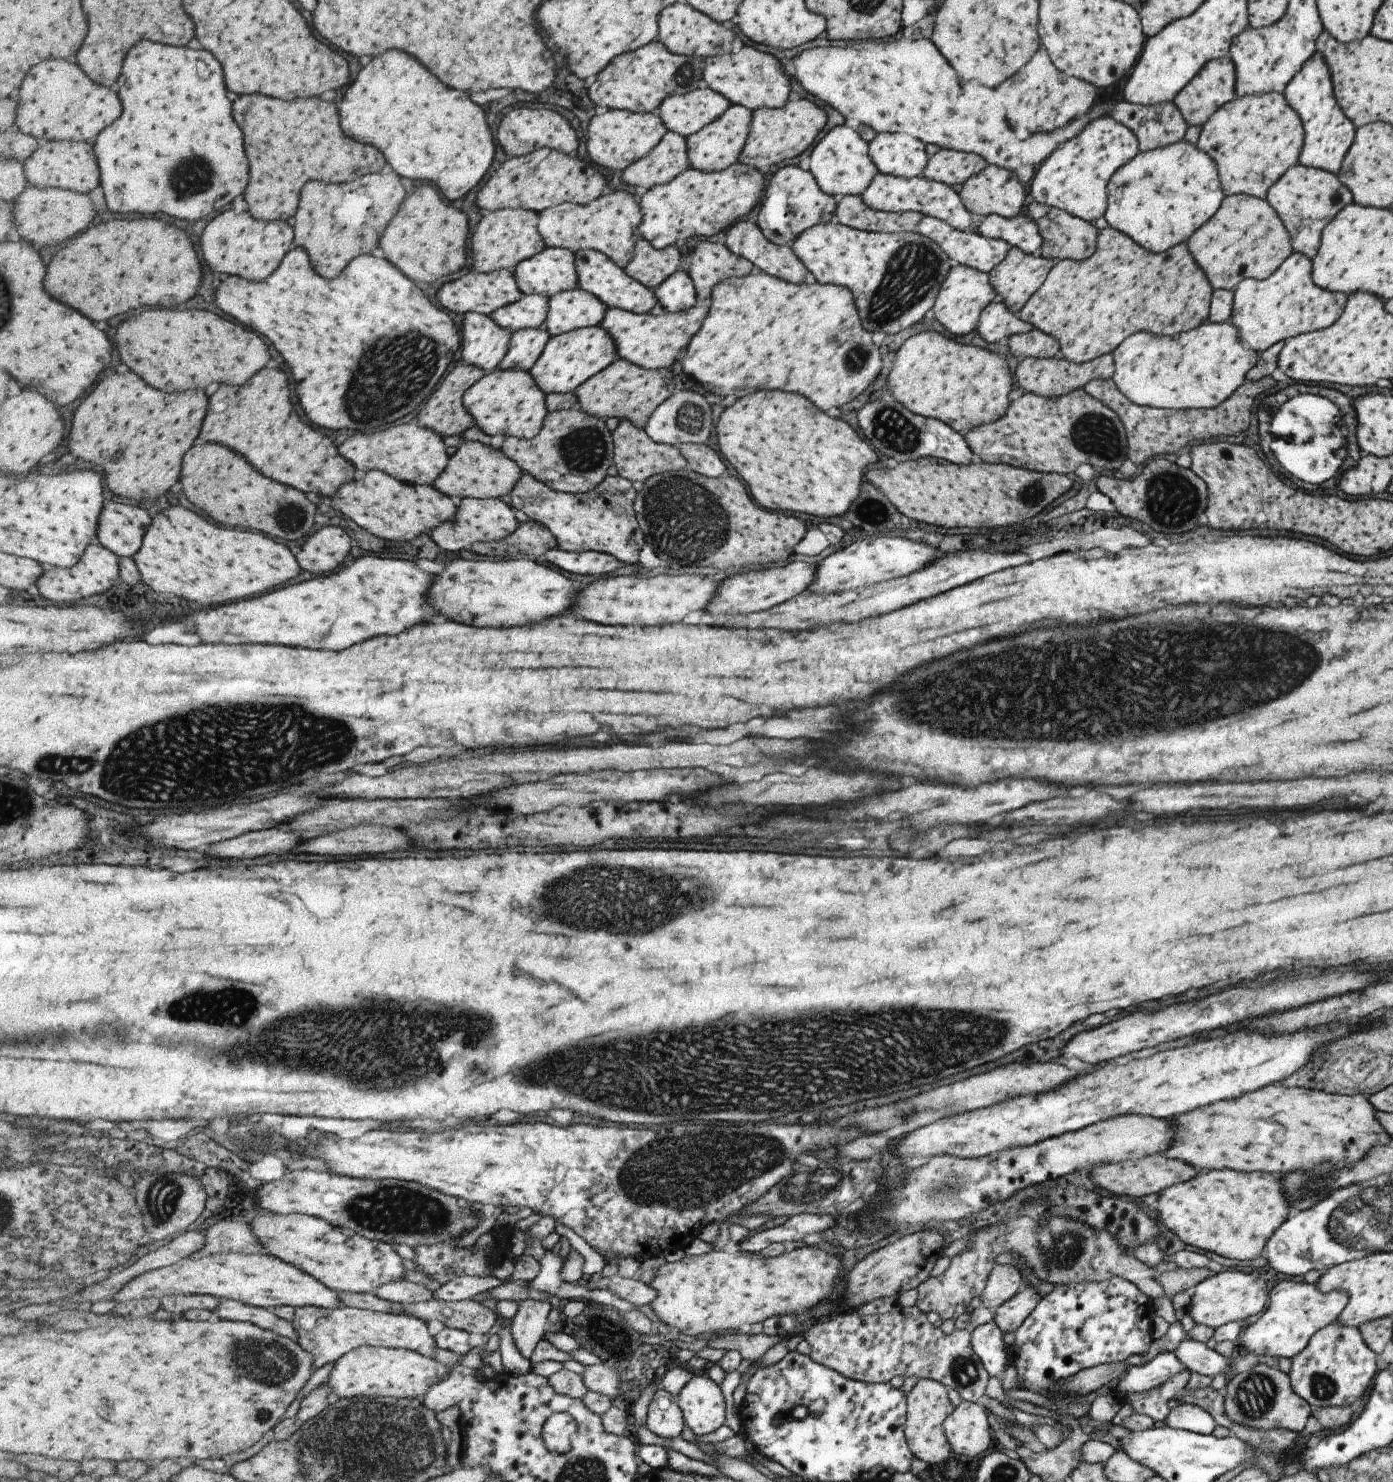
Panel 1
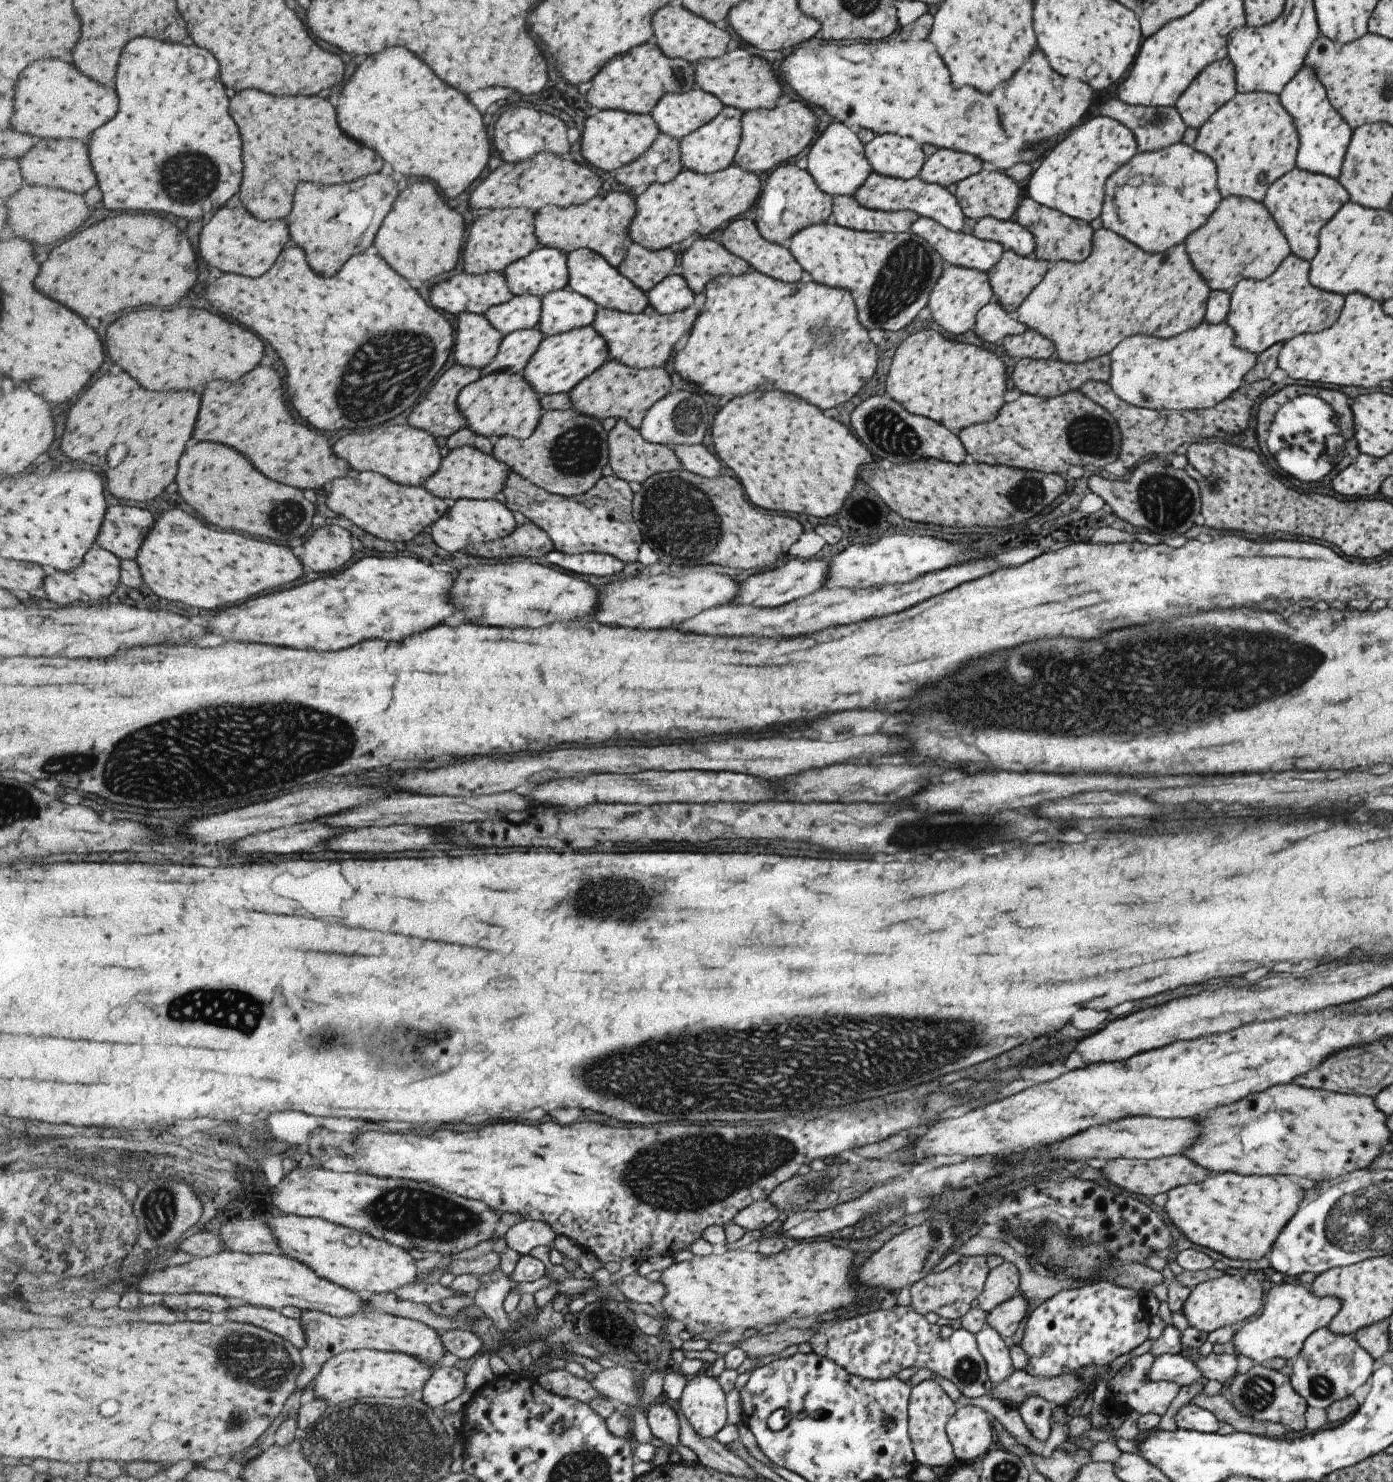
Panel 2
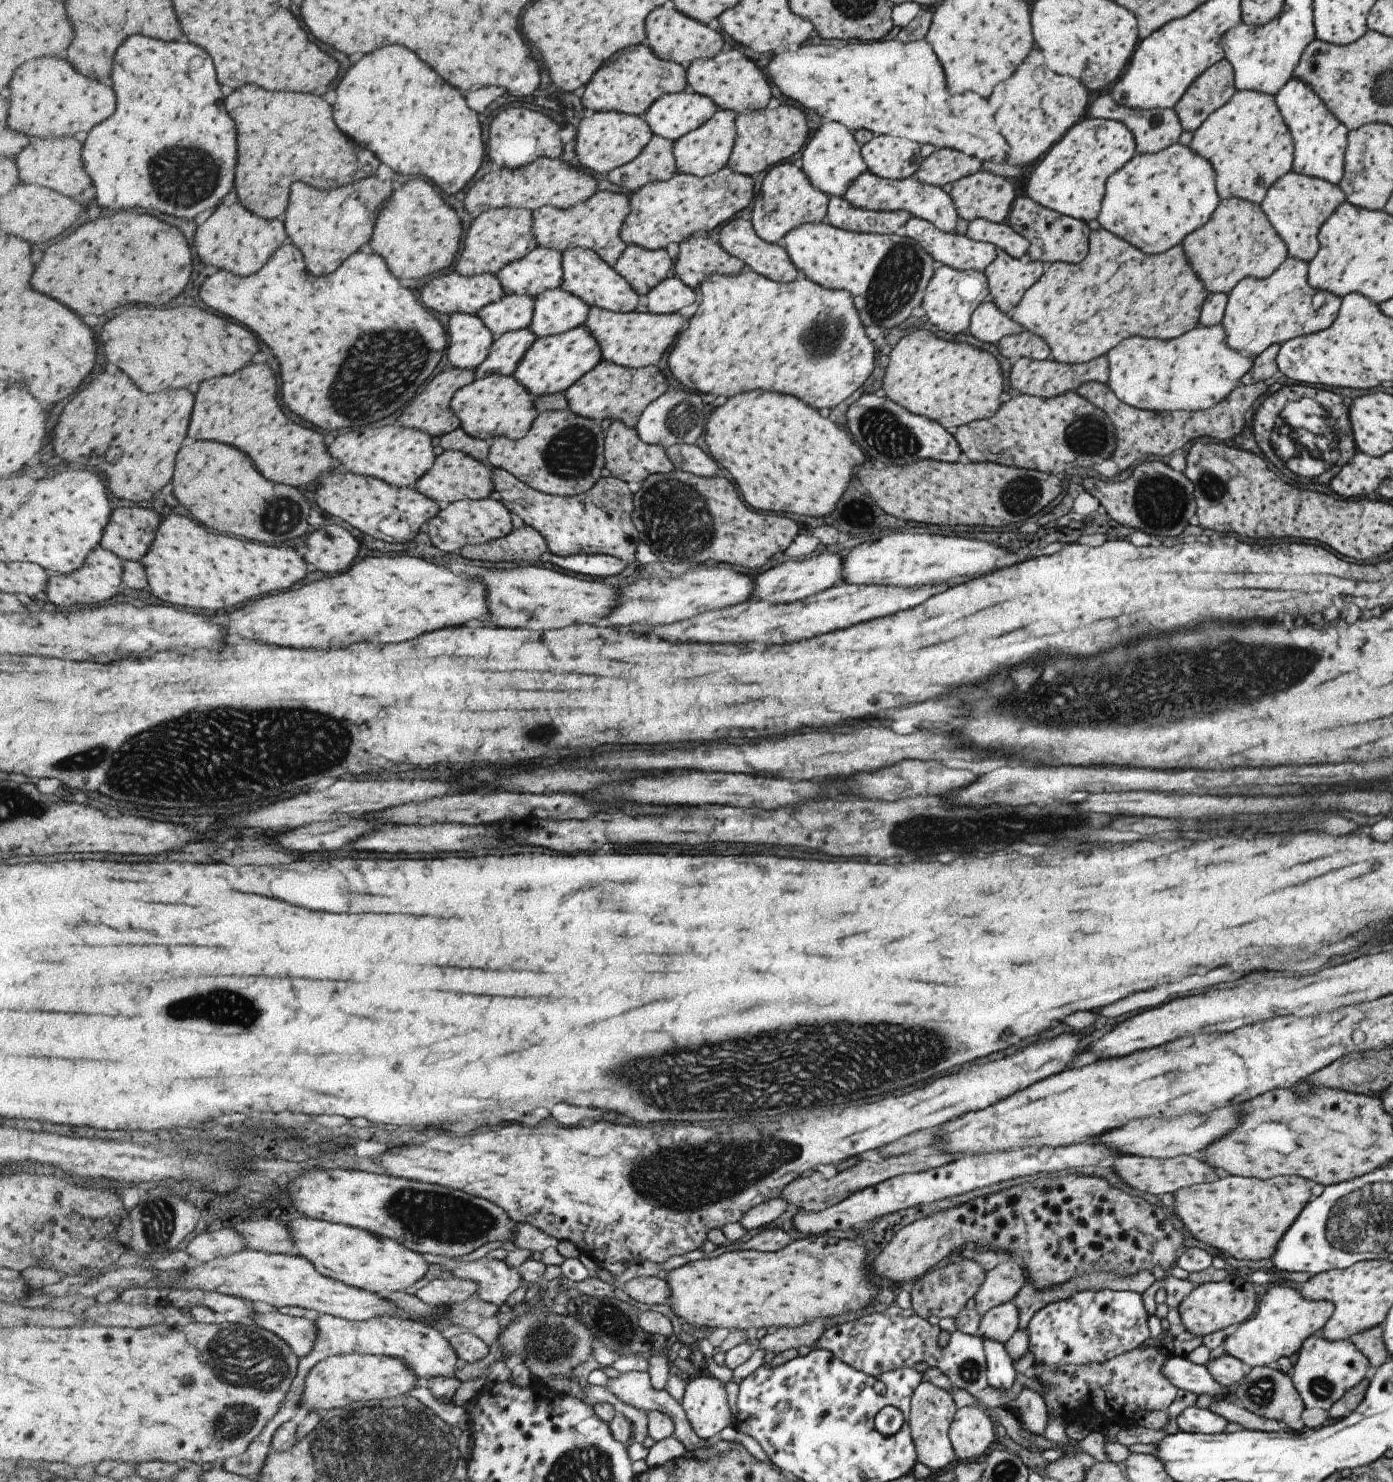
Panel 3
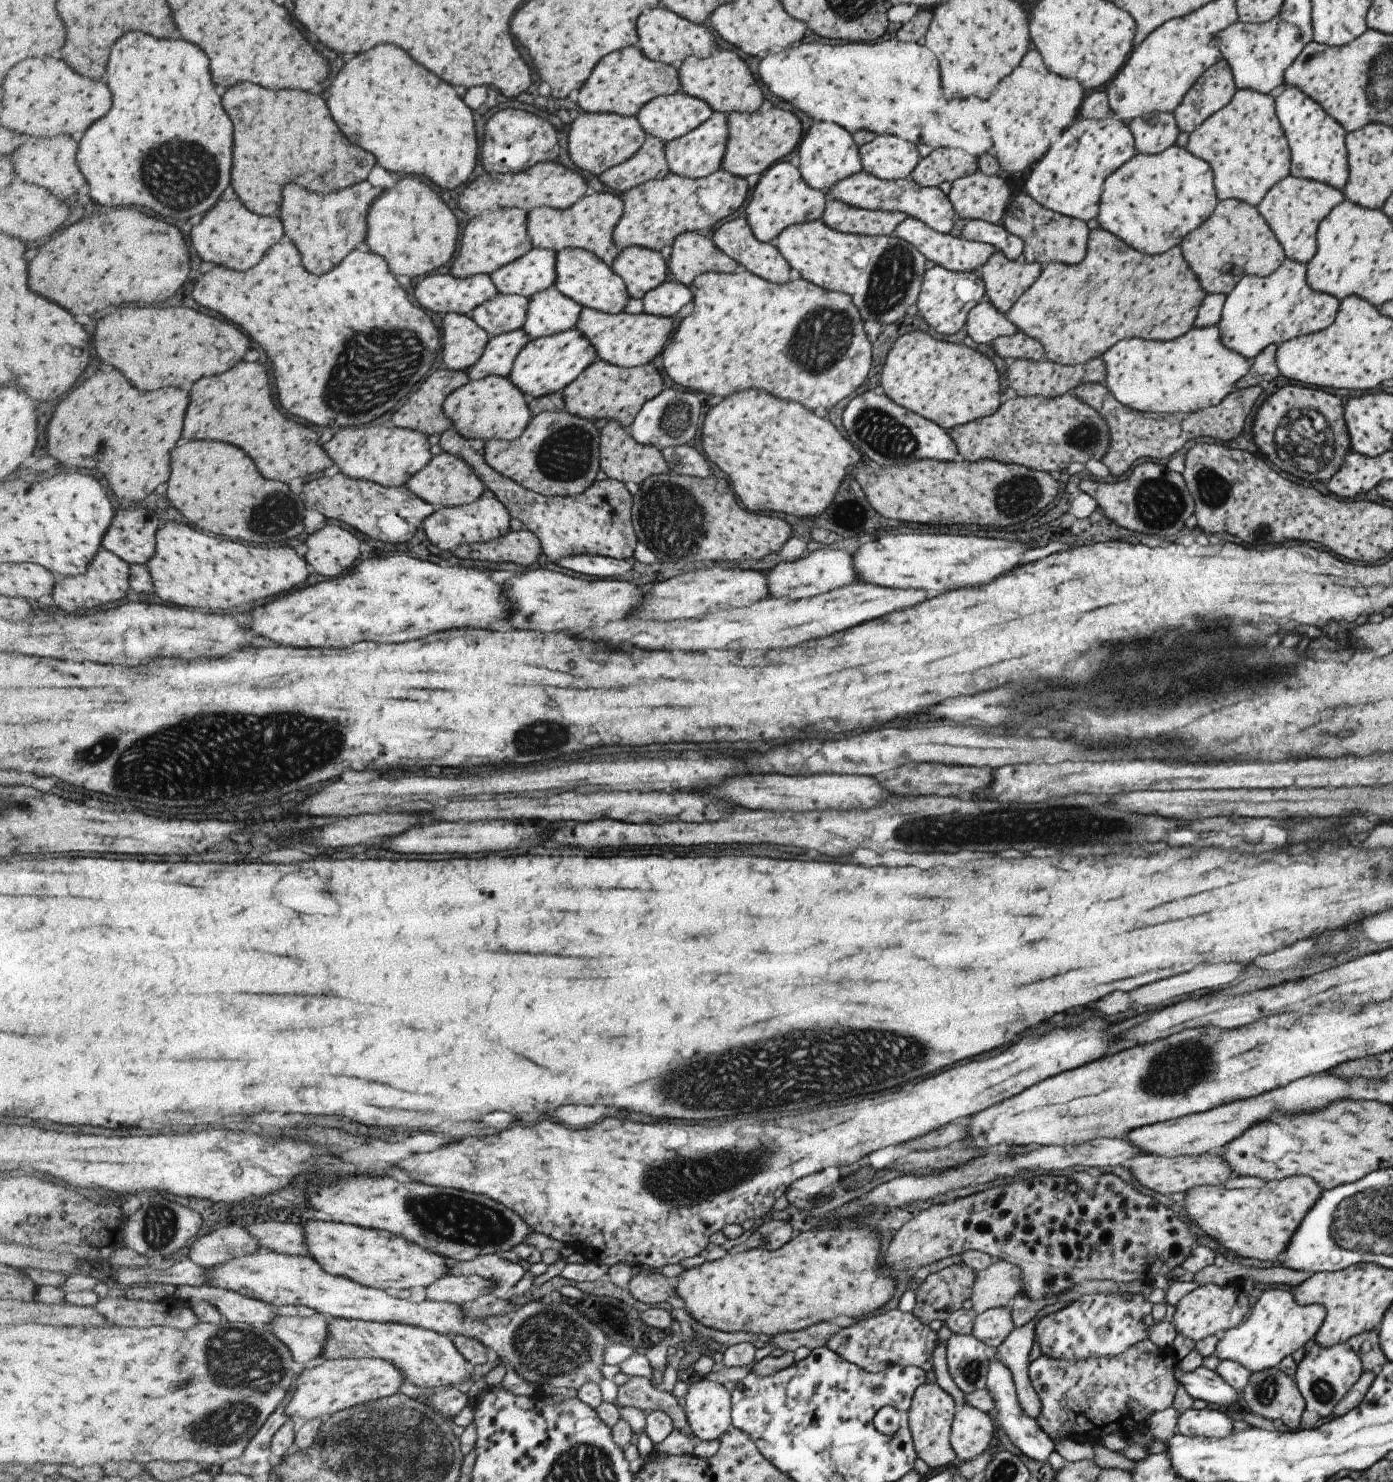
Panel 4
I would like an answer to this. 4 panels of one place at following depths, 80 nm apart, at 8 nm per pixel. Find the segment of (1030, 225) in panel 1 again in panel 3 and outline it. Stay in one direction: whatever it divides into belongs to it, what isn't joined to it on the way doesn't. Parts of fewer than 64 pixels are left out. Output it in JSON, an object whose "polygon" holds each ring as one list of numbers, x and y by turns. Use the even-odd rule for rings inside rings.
{"polygon":[[982,218,969,221,966,234,971,240,995,245,1009,256,1019,259,1028,252,1029,241,1015,232,1007,222,994,223]]}

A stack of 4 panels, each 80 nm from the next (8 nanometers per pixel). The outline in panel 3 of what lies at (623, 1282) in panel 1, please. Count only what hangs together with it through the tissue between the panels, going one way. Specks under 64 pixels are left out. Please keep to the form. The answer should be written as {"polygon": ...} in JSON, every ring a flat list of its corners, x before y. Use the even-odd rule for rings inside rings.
{"polygon":[[636,1277,622,1286,628,1296,645,1304,657,1306,670,1300,671,1287,667,1279,656,1277]]}

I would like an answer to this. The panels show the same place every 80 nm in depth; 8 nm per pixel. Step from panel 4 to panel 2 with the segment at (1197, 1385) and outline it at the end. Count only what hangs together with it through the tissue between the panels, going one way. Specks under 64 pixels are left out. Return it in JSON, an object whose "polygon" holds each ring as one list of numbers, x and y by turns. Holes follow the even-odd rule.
{"polygon":[[1179,1353,1159,1355,1146,1372,1149,1381,1173,1381,1179,1386,1190,1385,1201,1377,1190,1360]]}

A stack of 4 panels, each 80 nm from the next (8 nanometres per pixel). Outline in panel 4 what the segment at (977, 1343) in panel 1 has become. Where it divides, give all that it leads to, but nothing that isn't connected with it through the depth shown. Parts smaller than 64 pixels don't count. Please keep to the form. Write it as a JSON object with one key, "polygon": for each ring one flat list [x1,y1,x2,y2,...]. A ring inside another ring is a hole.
{"polygon":[[988,1349,988,1369,986,1372,986,1389,994,1400,994,1408,997,1409,999,1426,1004,1430,1009,1442,1019,1450,1037,1462,1047,1462,1047,1456,1052,1452,1053,1444,1032,1416,1025,1416,1022,1408,1017,1402,1016,1392,1012,1381,1011,1373,1004,1364,993,1355,994,1349]]}

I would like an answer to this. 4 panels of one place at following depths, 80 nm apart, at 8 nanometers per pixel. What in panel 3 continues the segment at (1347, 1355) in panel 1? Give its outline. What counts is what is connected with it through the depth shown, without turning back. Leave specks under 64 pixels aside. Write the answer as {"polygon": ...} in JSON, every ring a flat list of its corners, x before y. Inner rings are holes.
{"polygon":[[1317,1332,1301,1343,1296,1364,1292,1366,1289,1377,1305,1408,1323,1409,1327,1412,1345,1391,1369,1378,1372,1370,1365,1355,1349,1339,1330,1341,1324,1339,1321,1332]]}

